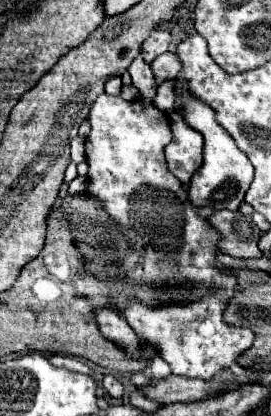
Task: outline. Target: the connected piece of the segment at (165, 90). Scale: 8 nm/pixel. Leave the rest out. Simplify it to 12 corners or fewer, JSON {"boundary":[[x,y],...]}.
{"boundary":[[173,81],[161,83],[155,107],[173,113]]}

